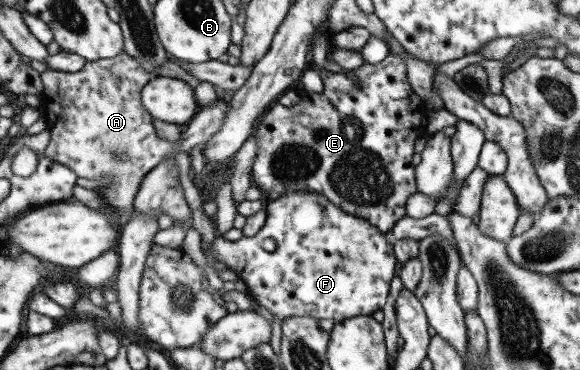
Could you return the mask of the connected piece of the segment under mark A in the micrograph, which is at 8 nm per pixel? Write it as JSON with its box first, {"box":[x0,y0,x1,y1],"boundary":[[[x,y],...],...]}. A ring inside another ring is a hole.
{"box":[39,52,227,227],"boundary":[[[122,52],[120,54],[116,54],[116,56],[112,58],[100,58],[99,60],[94,60],[92,62],[86,62],[82,65],[82,68],[77,71],[70,72],[56,72],[56,70],[46,70],[39,73],[42,93],[39,94],[39,98],[41,100],[41,108],[42,112],[44,112],[44,122],[46,122],[46,127],[48,128],[48,132],[50,132],[50,137],[48,137],[48,143],[46,143],[46,148],[43,150],[43,155],[45,158],[48,158],[50,161],[56,162],[72,170],[72,173],[77,178],[85,178],[88,180],[99,180],[103,176],[110,176],[112,180],[107,186],[104,188],[94,189],[95,192],[98,193],[99,197],[106,201],[106,205],[116,213],[116,224],[120,227],[124,225],[129,218],[133,215],[133,203],[136,192],[138,191],[140,181],[142,178],[150,171],[154,166],[157,166],[158,163],[163,161],[166,157],[171,158],[170,154],[176,150],[176,152],[189,152],[192,146],[196,146],[196,144],[202,144],[214,131],[218,131],[220,125],[222,124],[222,119],[224,119],[224,111],[226,111],[226,103],[227,101],[220,101],[216,106],[212,106],[212,108],[201,108],[198,110],[194,116],[190,118],[188,124],[184,126],[181,130],[180,135],[178,135],[178,139],[176,141],[168,141],[161,138],[158,138],[156,135],[153,126],[150,125],[151,119],[146,114],[140,100],[140,89],[151,79],[153,78],[148,72],[144,72],[142,68],[140,68],[140,64],[134,60],[134,58],[130,58],[128,54]]]}

